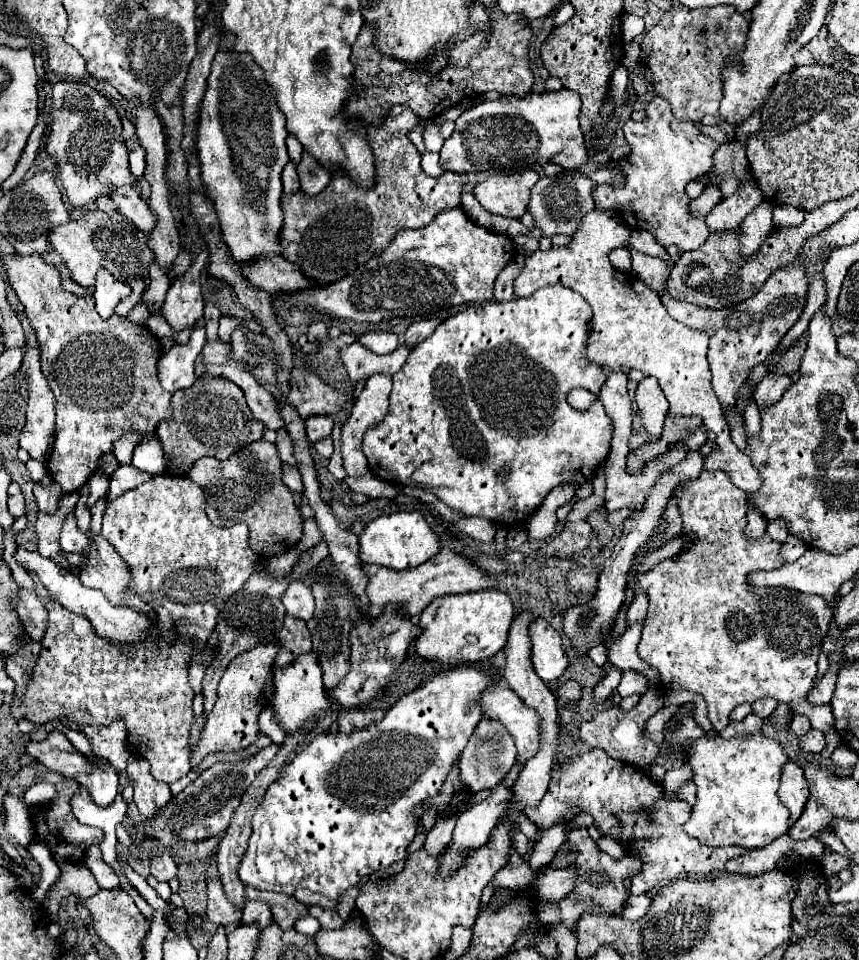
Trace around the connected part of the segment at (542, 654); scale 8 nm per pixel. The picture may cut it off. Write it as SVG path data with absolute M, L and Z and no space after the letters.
M535 619L531 627L531 641L533 641L533 667L535 673L545 681L553 683L561 679L565 669L569 667L569 659L561 641L561 635L545 621L545 619Z

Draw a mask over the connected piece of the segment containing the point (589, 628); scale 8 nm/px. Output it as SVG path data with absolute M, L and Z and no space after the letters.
M689 451L687 457L683 461L679 461L677 465L673 465L669 471L665 471L651 487L645 503L643 503L643 509L641 511L631 511L631 515L623 521L623 535L621 539L617 541L611 557L605 561L603 565L603 571L601 571L601 577L599 577L599 591L597 595L585 603L585 605L579 605L579 607L569 607L565 613L563 613L563 625L565 625L565 635L571 639L575 651L583 657L587 655L587 651L591 647L595 647L597 643L603 641L603 631L609 629L613 625L613 619L621 607L621 603L625 601L625 585L627 585L627 573L631 571L631 565L633 565L633 559L637 557L639 549L645 547L645 543L649 541L649 537L655 535L657 527L661 525L661 515L665 511L665 505L673 493L673 489L685 481L685 479L695 479L699 477L703 471L703 455L701 451Z

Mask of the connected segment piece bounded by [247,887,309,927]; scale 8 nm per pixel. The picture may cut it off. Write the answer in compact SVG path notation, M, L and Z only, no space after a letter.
M247 887L247 899L257 899L257 901L269 903L271 911L273 911L273 919L281 927L293 927L297 919L301 919L309 913L309 907L305 903L297 901L291 895L283 895L283 893L275 893L275 891L259 891L253 887Z

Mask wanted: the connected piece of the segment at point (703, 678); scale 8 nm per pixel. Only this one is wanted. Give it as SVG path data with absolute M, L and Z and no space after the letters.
M703 471L703 475L695 481L685 481L681 485L687 485L685 489L675 489L675 493L679 495L679 511L683 517L683 535L687 539L691 539L691 547L683 549L679 555L661 561L659 565L655 565L651 571L643 573L637 581L635 581L635 593L647 591L649 595L649 611L645 617L645 625L643 625L643 635L639 641L639 655L645 663L649 663L651 667L655 667L661 673L663 685L667 685L665 689L689 689L689 691L697 691L705 697L707 705L709 705L709 719L713 723L713 727L717 731L721 731L727 725L727 719L731 715L731 711L741 705L741 703L755 703L761 697L773 697L779 703L787 703L793 715L805 715L811 725L823 733L833 731L835 729L835 717L831 711L831 705L811 705L807 701L807 695L811 693L811 689L815 687L815 677L817 677L817 655L819 655L819 647L827 635L829 629L829 619L835 611L835 607L829 607L827 601L823 597L817 595L801 595L797 591L765 591L765 587L761 591L749 591L749 587L745 587L745 575L749 575L749 571L765 571L765 569L777 569L781 567L781 559L777 559L777 547L779 543L773 543L769 539L769 535L763 535L761 539L749 541L743 533L743 527L747 525L747 493L741 491L739 487L735 487L727 475L723 475L723 471Z

